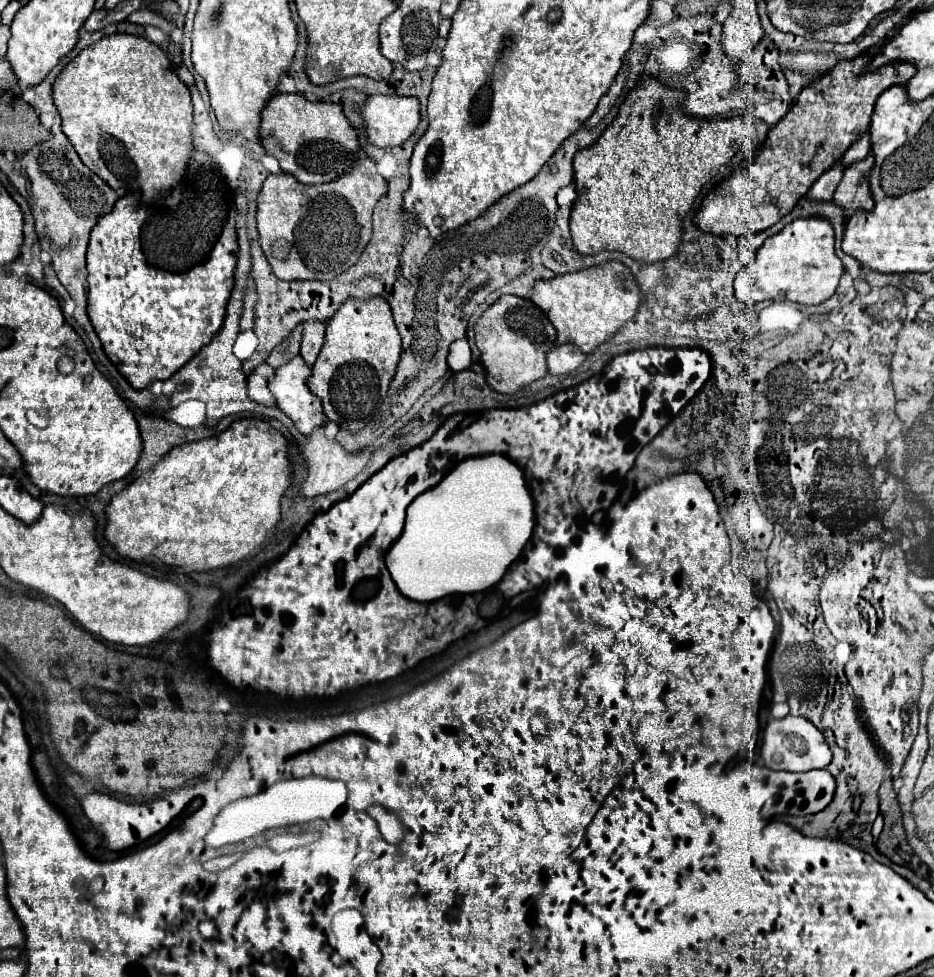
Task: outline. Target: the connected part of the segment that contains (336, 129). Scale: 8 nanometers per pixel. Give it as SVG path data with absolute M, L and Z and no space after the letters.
M275 93L261 111L259 141L267 155L275 157L285 173L291 173L301 183L329 183L349 171L355 155L361 151L357 133L343 115L337 103L311 103L303 95Z

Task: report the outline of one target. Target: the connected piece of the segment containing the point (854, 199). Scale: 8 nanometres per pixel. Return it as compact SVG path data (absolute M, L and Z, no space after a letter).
M867 155L865 159L857 161L845 169L845 175L843 175L843 179L833 195L833 201L837 205L841 205L845 211L873 207L871 189L867 185L867 175L871 173L871 163L875 163L875 157Z

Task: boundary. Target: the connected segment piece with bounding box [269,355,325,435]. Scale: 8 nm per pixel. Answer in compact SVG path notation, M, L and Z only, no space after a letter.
M297 355L289 363L275 369L273 379L269 381L277 407L293 419L295 427L303 435L309 435L315 427L325 423L323 405L307 387L309 375L311 367L301 359L301 355Z

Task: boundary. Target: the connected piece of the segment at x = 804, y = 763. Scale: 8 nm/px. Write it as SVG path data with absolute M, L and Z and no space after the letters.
M787 715L783 719L773 719L767 723L763 731L763 747L761 759L769 769L775 771L811 771L823 769L831 763L831 751L821 735L821 731L805 717Z

